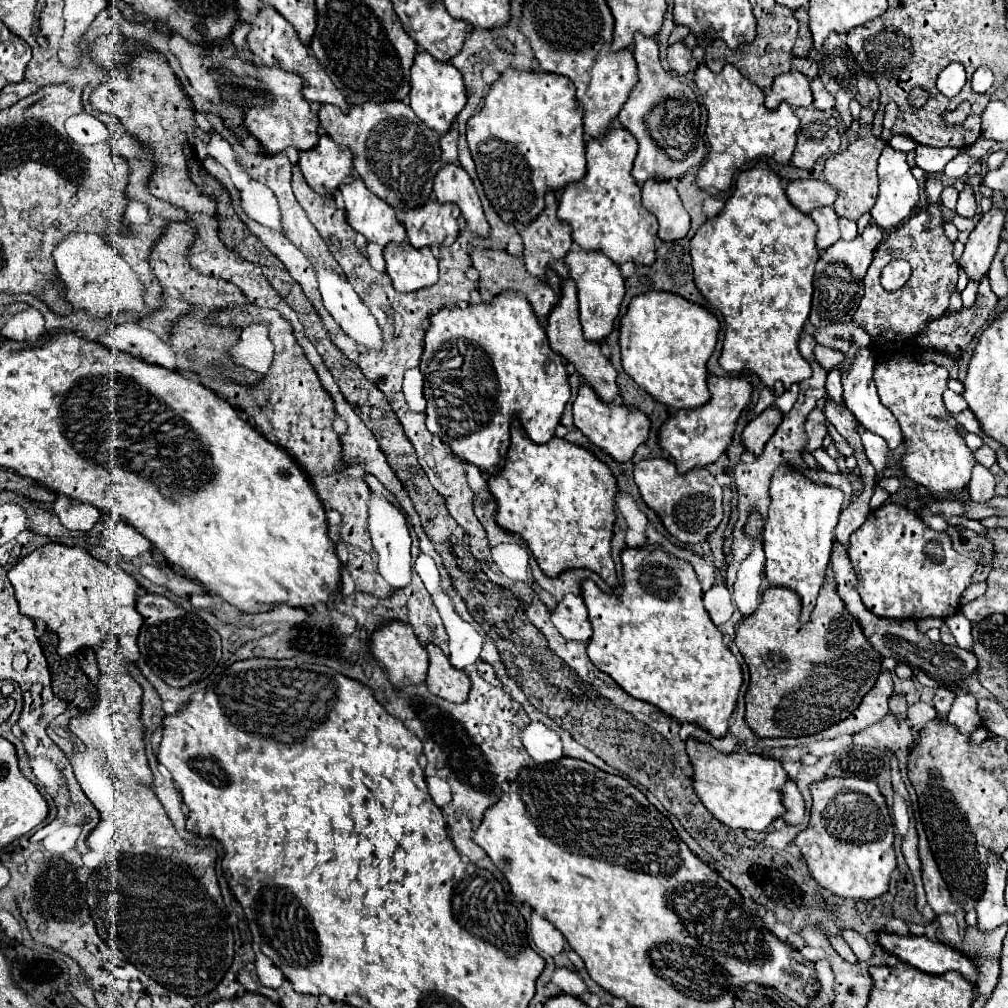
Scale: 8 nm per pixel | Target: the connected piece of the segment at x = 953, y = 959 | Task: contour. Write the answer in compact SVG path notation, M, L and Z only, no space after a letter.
M882 933L878 935L878 943L888 953L896 955L904 963L914 965L924 973L942 975L948 971L956 971L968 981L972 981L974 975L976 975L976 983L980 979L978 965L942 941L930 941L928 937L916 937L916 935L900 937L900 935Z

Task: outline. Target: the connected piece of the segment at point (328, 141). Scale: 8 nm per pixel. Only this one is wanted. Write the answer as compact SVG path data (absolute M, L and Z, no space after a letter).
M324 133L320 135L316 147L300 151L298 165L306 183L318 193L332 193L354 173L350 149L344 149Z

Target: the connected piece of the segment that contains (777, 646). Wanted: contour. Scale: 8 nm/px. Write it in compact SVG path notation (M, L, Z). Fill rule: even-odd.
M826 577L826 587L822 587L822 591L818 595L818 603L812 611L810 621L806 625L802 625L798 615L800 615L800 607L798 607L798 595L794 595L794 591L782 591L782 587L768 587L764 591L762 603L758 605L754 615L750 615L750 619L744 619L744 623L740 623L736 627L736 645L738 645L744 661L748 663L748 669L750 669L750 685L748 685L748 693L746 693L746 717L744 717L744 721L760 739L766 739L766 737L804 737L804 735L820 733L826 727L832 727L834 723L838 723L838 711L854 711L858 707L858 703L864 699L866 691L870 691L870 687L874 685L874 679L878 679L878 675L880 675L882 657L868 643L868 639L864 637L856 619L846 611L842 599L834 591L834 581L830 577Z

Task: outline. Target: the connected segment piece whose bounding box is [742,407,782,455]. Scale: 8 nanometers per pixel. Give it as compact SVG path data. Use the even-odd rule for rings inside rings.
M768 407L766 411L762 411L756 419L752 419L746 429L742 431L742 443L746 447L746 451L760 455L766 441L772 437L772 433L776 431L776 427L782 421L782 413L774 407Z

